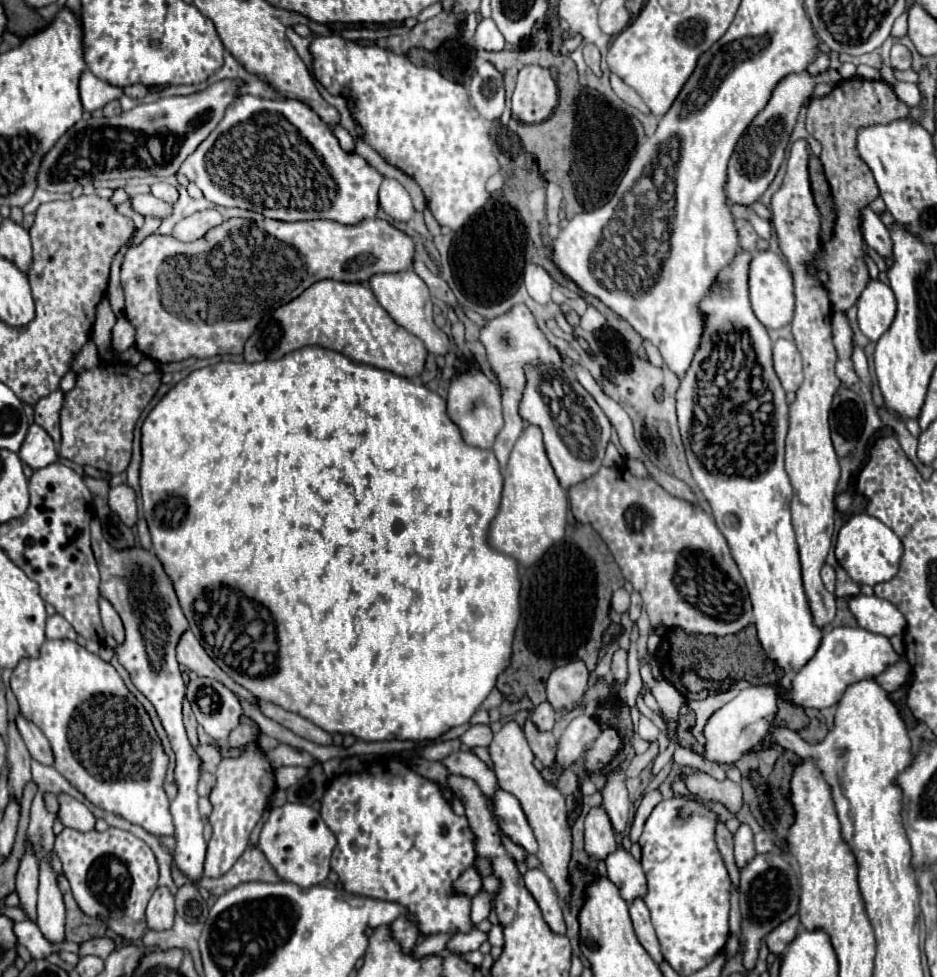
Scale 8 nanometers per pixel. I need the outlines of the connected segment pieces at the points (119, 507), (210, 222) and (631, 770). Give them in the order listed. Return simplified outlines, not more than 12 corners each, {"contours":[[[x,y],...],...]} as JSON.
{"contours":[[[127,483],[111,487],[109,507],[125,525],[137,523],[137,495]],[[215,209],[179,221],[173,237],[185,243],[201,239],[223,223]],[[651,741],[643,755],[635,755],[625,775],[627,779],[639,773],[657,757],[659,743]]]}

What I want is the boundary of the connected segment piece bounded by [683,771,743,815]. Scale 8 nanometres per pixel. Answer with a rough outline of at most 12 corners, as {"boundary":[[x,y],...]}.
{"boundary":[[707,773],[683,775],[687,789],[701,801],[721,803],[737,815],[741,787]]}

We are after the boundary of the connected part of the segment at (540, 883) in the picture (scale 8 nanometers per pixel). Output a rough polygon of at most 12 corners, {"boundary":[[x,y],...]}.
{"boundary":[[541,869],[523,875],[549,929],[565,935],[561,899]]}

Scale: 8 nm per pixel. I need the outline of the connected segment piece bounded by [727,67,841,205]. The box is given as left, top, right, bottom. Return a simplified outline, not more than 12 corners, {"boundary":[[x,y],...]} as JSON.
{"boundary":[[837,69],[783,77],[729,159],[727,199],[751,205],[775,179],[797,115]]}

